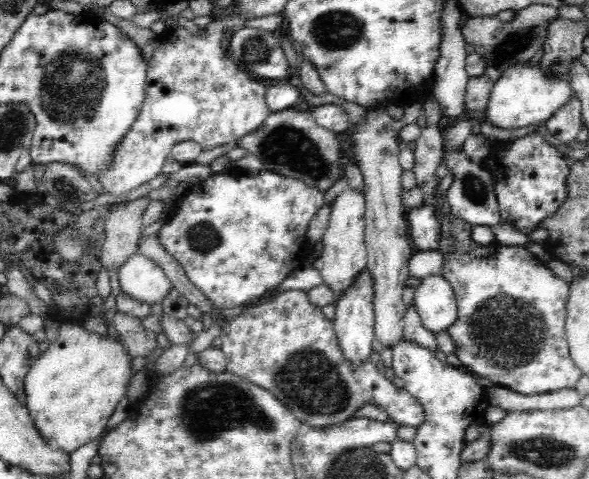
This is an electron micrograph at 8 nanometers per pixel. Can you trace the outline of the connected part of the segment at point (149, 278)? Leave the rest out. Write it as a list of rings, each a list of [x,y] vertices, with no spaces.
[[[133,253],[118,270],[119,292],[147,305],[162,304],[173,289],[172,282],[154,260]]]

